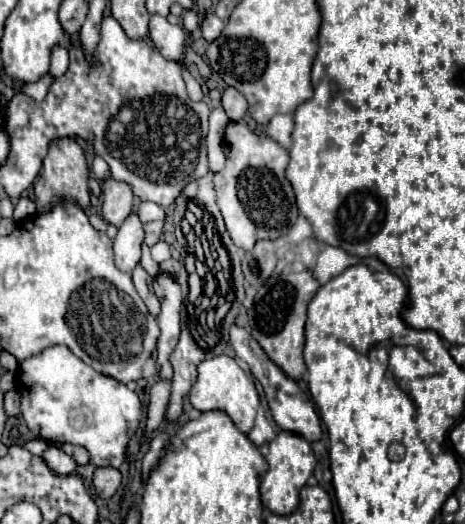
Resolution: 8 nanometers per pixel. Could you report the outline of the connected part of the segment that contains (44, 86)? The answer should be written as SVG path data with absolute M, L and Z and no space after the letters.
M45 74L45 76L41 76L37 82L25 82L23 86L21 86L21 92L23 94L27 94L27 96L31 96L33 100L43 100L45 98L45 92L49 90L49 84L53 82L53 78L49 76L49 74Z

